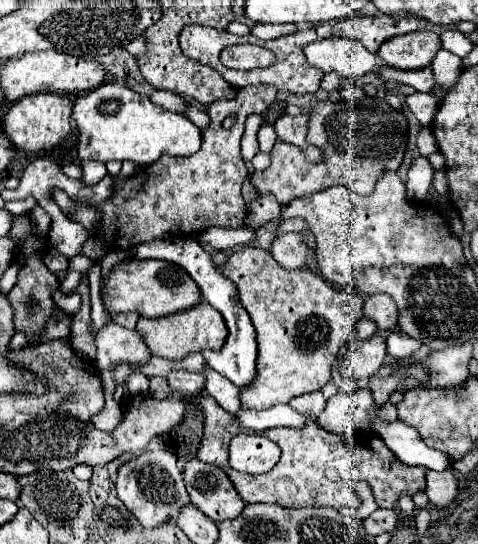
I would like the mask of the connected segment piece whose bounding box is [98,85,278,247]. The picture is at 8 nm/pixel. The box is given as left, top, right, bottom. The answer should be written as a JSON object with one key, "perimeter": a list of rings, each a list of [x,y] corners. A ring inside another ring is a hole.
{"perimeter":[[[252,85],[252,87],[244,87],[238,91],[236,99],[230,101],[216,101],[212,105],[208,105],[208,115],[210,115],[210,127],[202,133],[202,147],[198,153],[190,155],[190,157],[162,157],[158,159],[154,165],[140,169],[134,177],[130,179],[122,179],[120,183],[114,185],[114,195],[100,203],[98,209],[104,213],[102,219],[102,239],[108,245],[108,227],[110,227],[110,247],[118,245],[120,241],[124,241],[124,245],[134,247],[138,243],[146,243],[146,241],[154,241],[154,239],[168,239],[172,237],[192,237],[202,233],[204,229],[218,225],[218,227],[240,227],[244,225],[246,219],[246,203],[242,199],[240,187],[242,181],[246,179],[248,171],[246,165],[242,161],[240,155],[240,139],[244,135],[244,121],[248,117],[248,113],[264,113],[276,99],[278,89],[274,85]],[[228,115],[236,115],[236,125],[232,129],[222,129],[222,121]]]}

